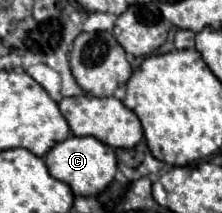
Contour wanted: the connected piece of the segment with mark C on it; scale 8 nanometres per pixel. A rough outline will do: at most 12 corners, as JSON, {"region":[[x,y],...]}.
{"region":[[70,135],[44,157],[76,197],[104,193],[116,153],[96,137]]}

